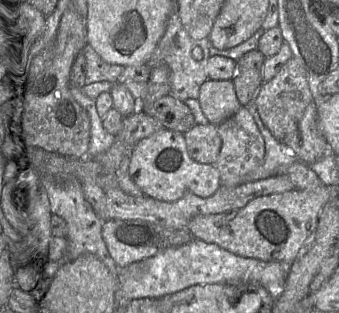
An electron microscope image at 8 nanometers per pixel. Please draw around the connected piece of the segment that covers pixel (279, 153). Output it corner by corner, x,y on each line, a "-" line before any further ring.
253,102
245,106
253,117
265,144
265,156
262,166
244,177
244,183
268,178
274,174
285,172
298,161
289,147
279,142
264,126

